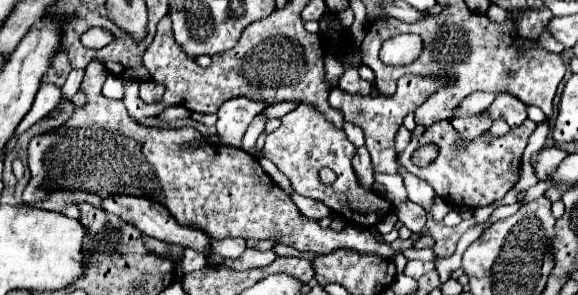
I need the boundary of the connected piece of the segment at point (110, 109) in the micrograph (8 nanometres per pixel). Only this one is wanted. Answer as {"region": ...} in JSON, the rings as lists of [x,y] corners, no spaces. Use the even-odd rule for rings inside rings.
{"region":[[[89,63],[85,69],[85,79],[81,83],[81,91],[87,97],[83,107],[75,107],[73,115],[65,125],[55,131],[35,135],[29,141],[29,169],[31,181],[23,191],[23,203],[27,205],[45,205],[49,195],[55,191],[87,191],[95,193],[101,199],[111,195],[133,195],[145,197],[161,203],[171,211],[171,215],[185,227],[205,231],[209,237],[227,239],[227,237],[243,237],[243,239],[275,239],[281,245],[295,247],[299,251],[315,251],[315,253],[331,253],[339,247],[357,251],[361,255],[383,255],[393,257],[391,245],[379,243],[367,227],[347,225],[341,231],[333,231],[331,227],[321,227],[317,219],[305,217],[293,199],[263,171],[259,159],[245,153],[239,147],[229,145],[213,145],[203,139],[203,135],[193,127],[181,129],[161,129],[147,127],[137,123],[125,109],[123,101],[109,99],[101,93],[101,87],[107,78],[107,69],[103,63]],[[197,141],[197,147],[191,143]]]}

